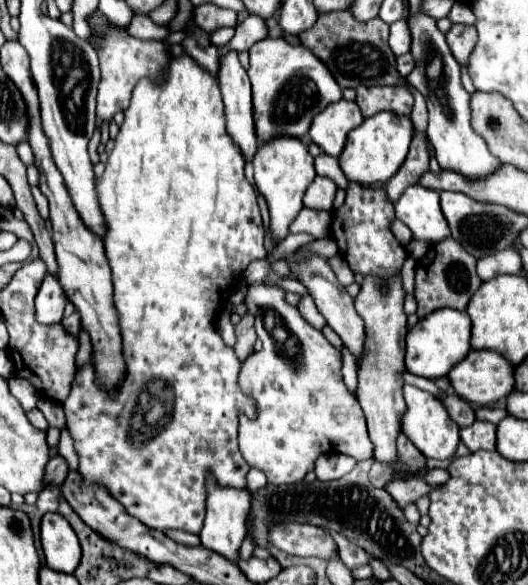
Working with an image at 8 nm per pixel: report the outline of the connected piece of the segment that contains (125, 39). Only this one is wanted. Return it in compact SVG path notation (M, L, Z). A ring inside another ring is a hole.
M111 25L103 37L103 49L99 51L101 63L101 81L99 81L99 95L97 95L97 125L103 121L111 121L117 111L125 111L129 107L131 91L143 75L151 79L161 79L163 69L167 65L169 53L161 41L143 41L129 37L121 27Z

